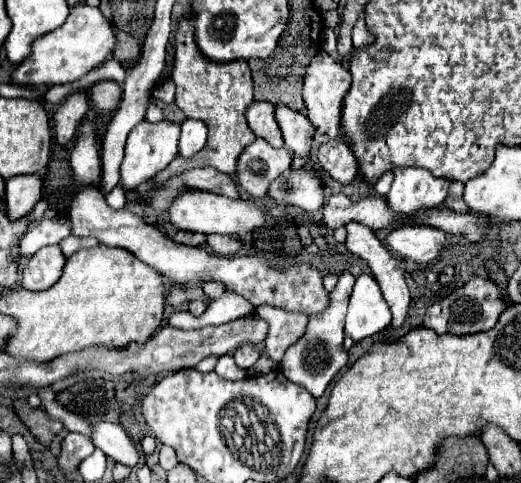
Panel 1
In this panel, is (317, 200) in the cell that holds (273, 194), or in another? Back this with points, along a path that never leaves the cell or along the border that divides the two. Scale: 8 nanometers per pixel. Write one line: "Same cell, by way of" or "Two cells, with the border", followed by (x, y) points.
Same cell, by way of (295, 198)

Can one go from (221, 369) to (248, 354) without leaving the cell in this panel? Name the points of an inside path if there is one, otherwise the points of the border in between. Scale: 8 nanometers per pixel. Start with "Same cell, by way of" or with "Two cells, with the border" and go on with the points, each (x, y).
Two cells, with the border (232, 356), (238, 368), (243, 368), (244, 370), (249, 371)

